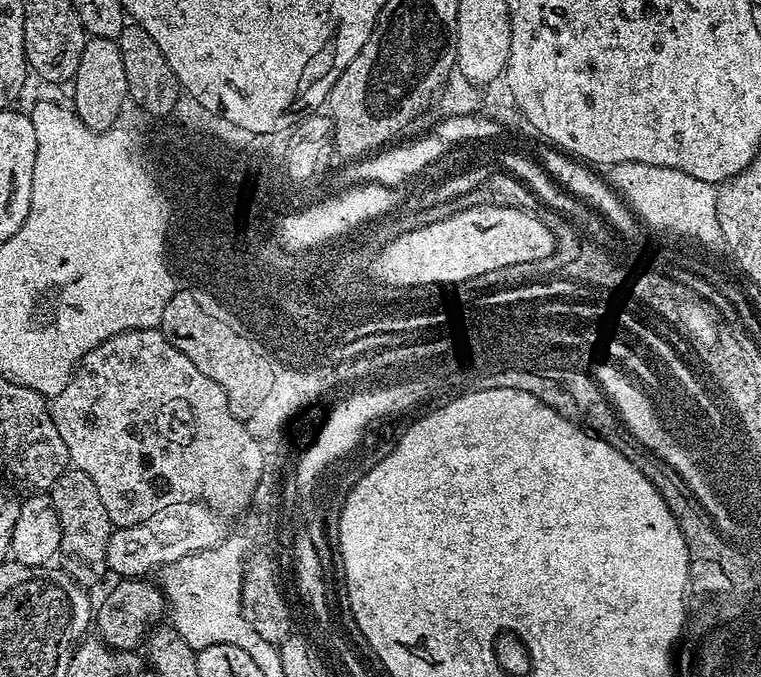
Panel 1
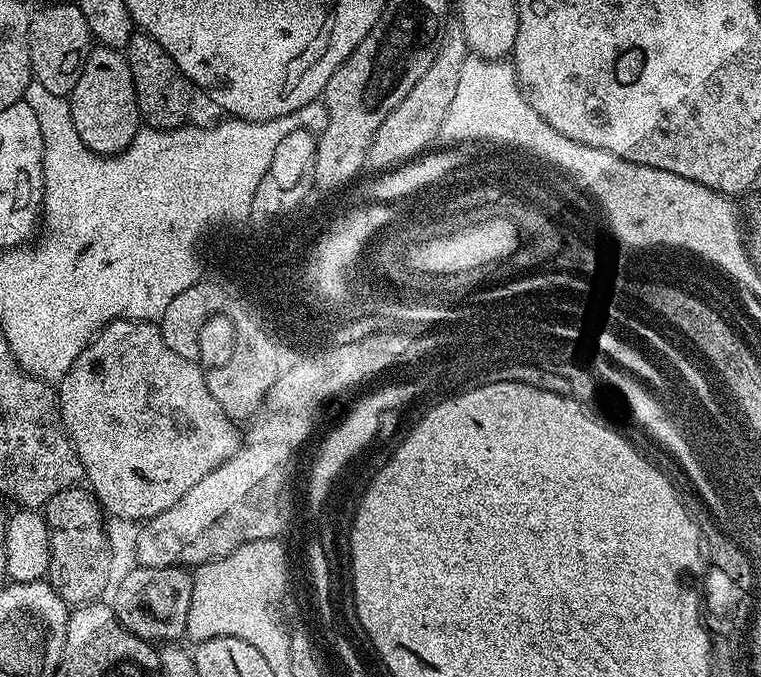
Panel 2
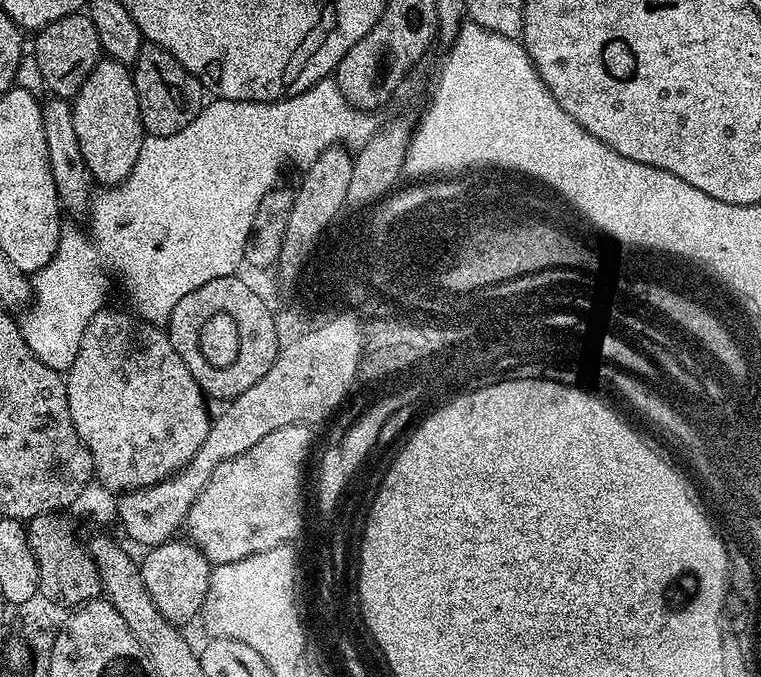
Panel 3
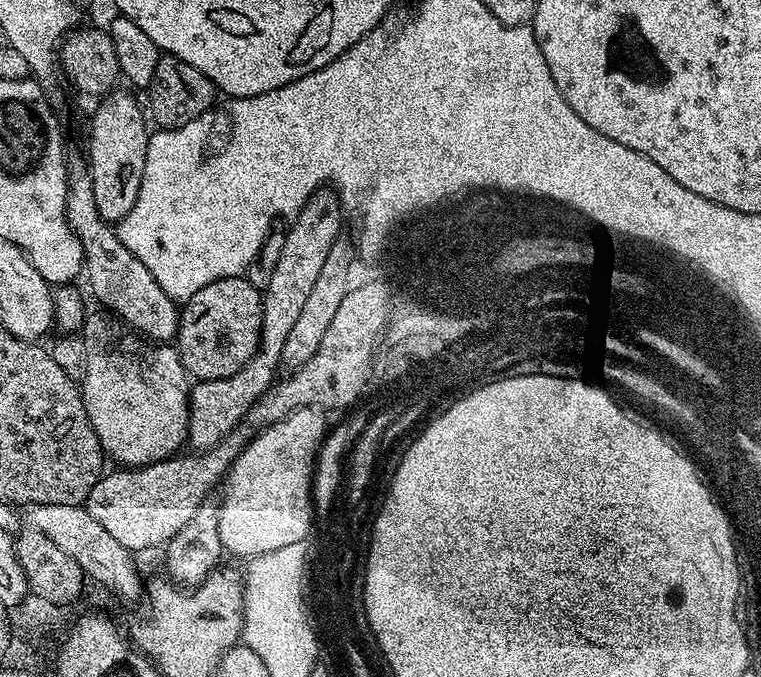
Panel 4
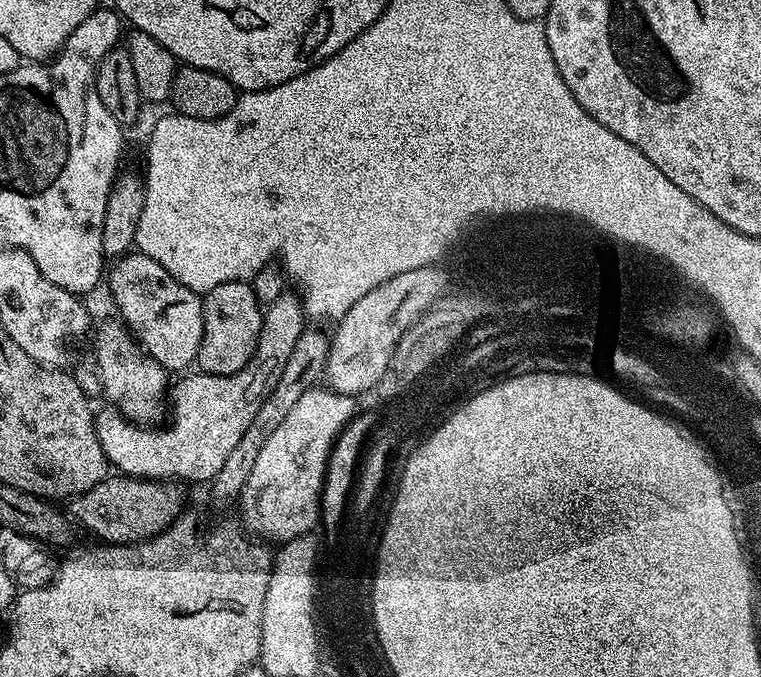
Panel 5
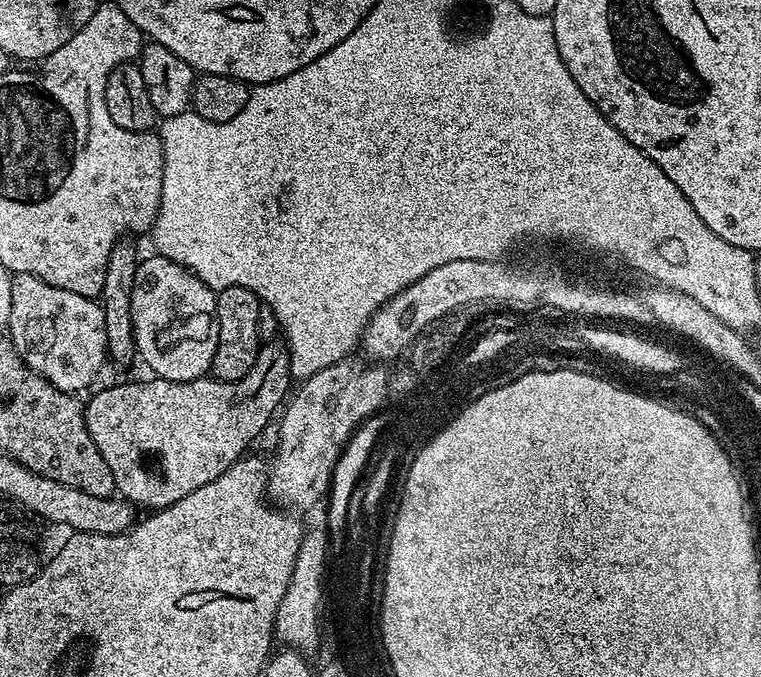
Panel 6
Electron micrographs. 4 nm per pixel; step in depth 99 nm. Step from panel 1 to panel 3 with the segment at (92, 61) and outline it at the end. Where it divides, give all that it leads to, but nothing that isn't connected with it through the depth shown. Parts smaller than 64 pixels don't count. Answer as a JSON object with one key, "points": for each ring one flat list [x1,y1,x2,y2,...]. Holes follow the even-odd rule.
{"points":[[101,58,86,82,82,82,71,105,74,134,78,134,78,146,86,166,92,171,93,181,100,186,120,184,134,170,144,141,138,94,134,90,129,65]]}

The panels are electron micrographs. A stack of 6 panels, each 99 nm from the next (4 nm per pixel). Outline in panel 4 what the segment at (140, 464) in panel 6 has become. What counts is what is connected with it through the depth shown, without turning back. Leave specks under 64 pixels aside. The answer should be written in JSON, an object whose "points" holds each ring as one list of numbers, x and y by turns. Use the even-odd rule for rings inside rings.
{"points":[[321,187,291,221,292,229,283,233,285,245,282,246,278,266,268,288,262,292,264,313,260,319,260,343,256,346,256,353,233,376,202,380,191,385,187,443,196,447,193,449,210,449,237,431,241,427,240,420,242,424,249,410,271,389,277,379,276,367,282,364,282,346,286,346,286,337,290,335,294,321,300,317,314,282,318,282,318,274,322,274,330,246,341,235,340,212,340,197,331,187]]}

